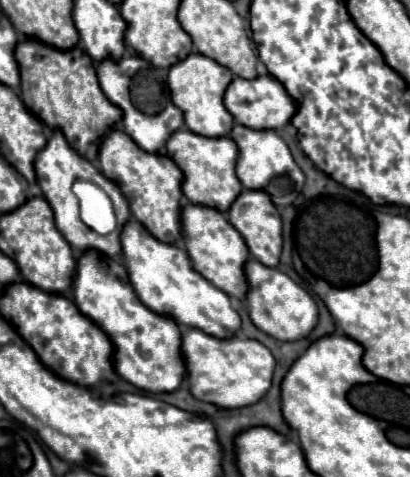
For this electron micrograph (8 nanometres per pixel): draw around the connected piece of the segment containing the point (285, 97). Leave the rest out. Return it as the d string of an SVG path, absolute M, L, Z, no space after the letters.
M259 76L255 80L235 78L225 92L225 108L233 114L235 122L241 126L251 126L253 130L279 130L295 114L295 100L283 90L283 84L271 76Z

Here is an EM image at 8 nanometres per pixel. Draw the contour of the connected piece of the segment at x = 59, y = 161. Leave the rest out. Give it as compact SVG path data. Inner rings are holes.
M59 130L53 132L51 140L47 142L47 146L37 154L37 158L35 158L35 172L37 172L37 184L41 186L43 196L47 198L47 202L51 204L51 208L53 208L53 212L55 212L55 224L57 224L59 232L65 236L65 240L67 240L75 250L79 250L79 252L97 250L97 252L105 254L105 258L121 256L121 238L119 238L119 236L121 236L123 226L131 220L131 212L129 212L127 200L123 198L119 186L115 186L111 180L103 178L103 174L101 174L89 160L85 160L83 156L79 156L79 154L67 144L65 136L63 136ZM81 178L87 180L87 182L97 184L97 186L111 198L111 202L113 202L113 206L115 206L115 210L117 210L117 222L119 222L119 226L117 226L117 230L113 230L113 232L107 234L107 236L101 236L101 234L93 232L93 230L91 230L89 226L85 226L85 224L81 222L81 218L79 218L79 206L77 206L75 194L71 192L71 186L73 186L75 180L81 180Z

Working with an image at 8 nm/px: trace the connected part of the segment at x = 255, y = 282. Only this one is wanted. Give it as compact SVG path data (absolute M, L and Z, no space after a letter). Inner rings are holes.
M249 260L245 264L245 274L249 280L249 292L245 298L245 306L249 310L253 324L259 330L263 330L265 334L277 340L301 340L315 328L317 318L319 318L315 300L309 296L307 290L295 284L285 272L263 266L257 260Z

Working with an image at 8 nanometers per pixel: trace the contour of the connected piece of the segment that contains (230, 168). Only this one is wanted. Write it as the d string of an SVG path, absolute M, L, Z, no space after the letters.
M177 130L169 138L167 156L181 168L185 174L183 180L183 194L199 206L215 208L221 214L227 214L231 208L231 202L241 194L243 186L239 186L239 178L235 178L235 142L231 138L205 138L199 134L193 134L189 130Z

